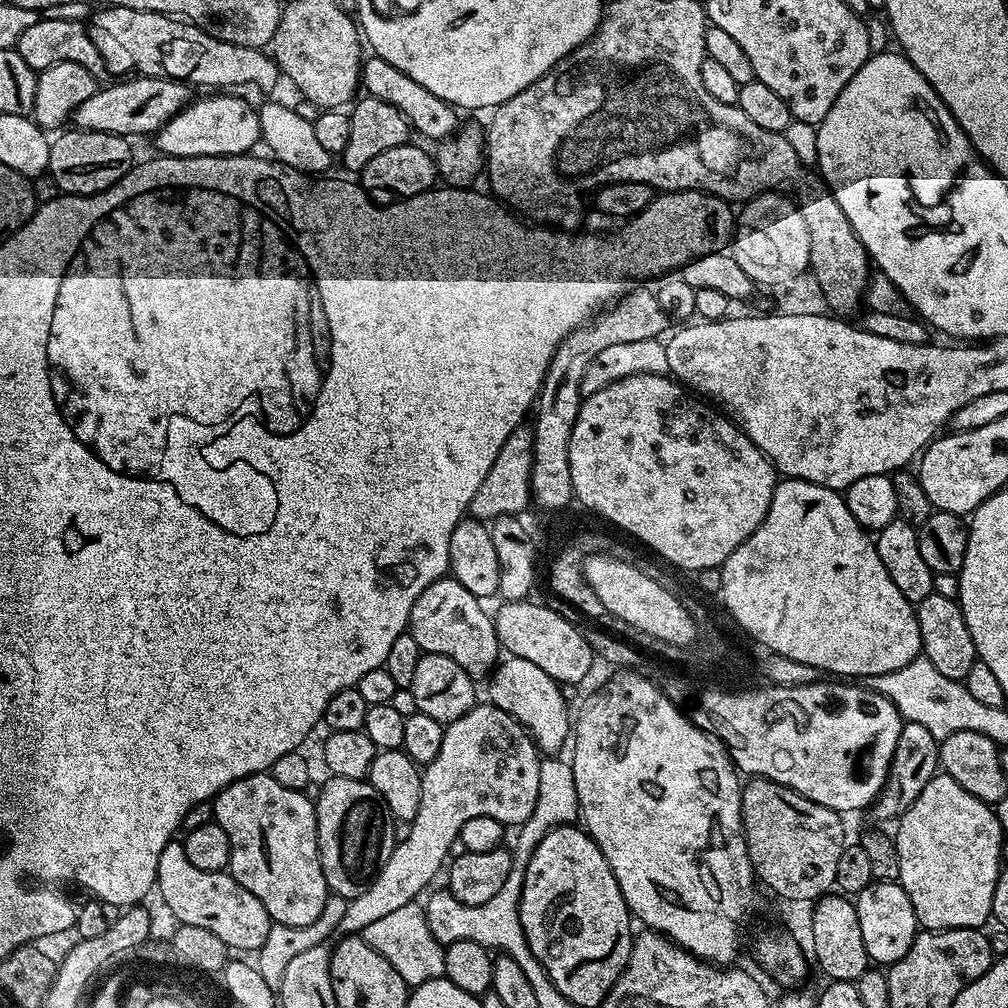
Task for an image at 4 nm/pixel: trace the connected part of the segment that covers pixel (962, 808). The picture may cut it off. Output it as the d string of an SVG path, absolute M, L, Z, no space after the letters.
M938 774L930 782L926 782L926 790L922 790L922 794L914 798L912 805L899 817L896 826L894 839L900 867L898 882L906 890L914 906L917 925L933 932L947 928L983 929L984 923L993 919L992 899L1002 867L1000 851L1006 840L993 805L984 804L974 798L974 794L962 790L962 786L954 782L954 778Z

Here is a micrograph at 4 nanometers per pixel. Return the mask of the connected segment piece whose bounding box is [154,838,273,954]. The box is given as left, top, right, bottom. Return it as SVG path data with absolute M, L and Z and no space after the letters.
M179 839L173 840L158 854L155 891L160 891L166 907L172 911L176 922L186 926L198 926L201 930L210 930L210 934L222 938L229 950L240 954L255 953L266 942L273 922L266 914L266 906L246 890L227 871L211 872L198 870L186 858L186 850Z

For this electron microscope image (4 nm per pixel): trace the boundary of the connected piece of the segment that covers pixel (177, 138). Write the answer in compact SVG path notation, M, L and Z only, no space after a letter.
M204 94L201 100L193 99L182 111L174 114L154 134L156 152L178 158L198 158L199 156L243 156L251 153L255 144L261 143L260 114L236 94Z

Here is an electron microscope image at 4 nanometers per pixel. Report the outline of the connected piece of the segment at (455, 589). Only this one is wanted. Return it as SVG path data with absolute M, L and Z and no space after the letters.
M445 578L436 580L414 602L412 613L408 619L409 625L420 624L420 632L415 633L416 641L421 653L433 652L434 654L446 654L446 658L454 658L468 674L475 680L487 677L499 661L502 649L497 638L495 621L493 617L482 608L481 599L465 589L457 580Z

